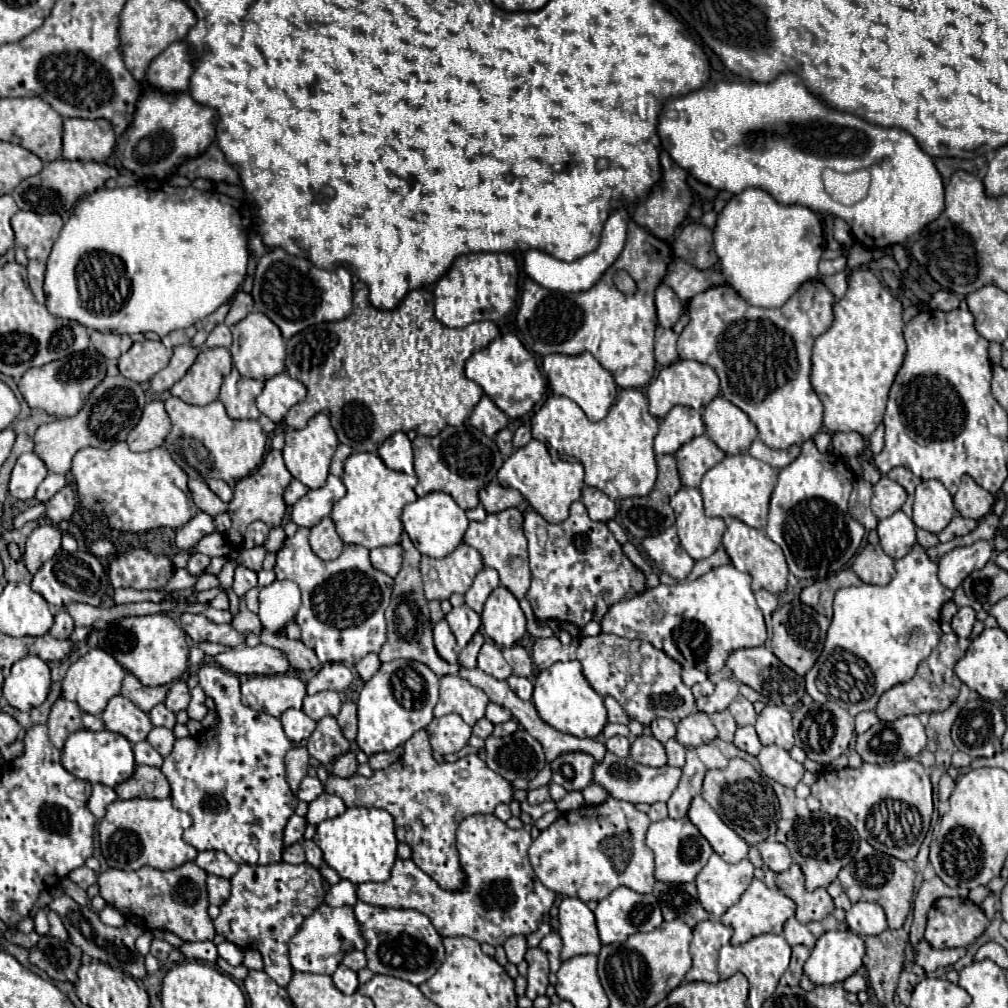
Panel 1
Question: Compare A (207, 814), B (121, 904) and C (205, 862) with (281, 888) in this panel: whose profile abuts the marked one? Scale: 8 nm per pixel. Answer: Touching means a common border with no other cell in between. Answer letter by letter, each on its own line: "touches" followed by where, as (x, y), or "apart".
A: touches (269, 864)
B: touches (213, 925)
C: touches (235, 872)

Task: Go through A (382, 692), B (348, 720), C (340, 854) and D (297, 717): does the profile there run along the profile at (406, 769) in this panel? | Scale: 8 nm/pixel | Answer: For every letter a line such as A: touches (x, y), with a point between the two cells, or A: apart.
A: touches (412, 735)
B: apart
C: touches (392, 818)
D: apart

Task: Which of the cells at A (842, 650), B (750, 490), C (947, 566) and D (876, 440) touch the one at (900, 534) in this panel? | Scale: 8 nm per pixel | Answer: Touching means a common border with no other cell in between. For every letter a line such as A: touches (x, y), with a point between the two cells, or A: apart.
A: touches (906, 554)
B: apart
C: apart
D: apart

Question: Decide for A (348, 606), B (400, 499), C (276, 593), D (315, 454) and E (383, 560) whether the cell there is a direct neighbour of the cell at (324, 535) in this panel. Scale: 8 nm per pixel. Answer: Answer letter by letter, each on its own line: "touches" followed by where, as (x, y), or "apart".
A: touches (319, 556)
B: touches (336, 530)
C: apart
D: apart
E: apart

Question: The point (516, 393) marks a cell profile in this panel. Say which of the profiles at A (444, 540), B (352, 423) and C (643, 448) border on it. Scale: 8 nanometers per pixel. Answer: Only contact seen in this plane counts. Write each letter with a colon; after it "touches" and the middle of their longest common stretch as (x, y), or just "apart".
A: apart
B: touches (470, 356)
C: touches (537, 406)

